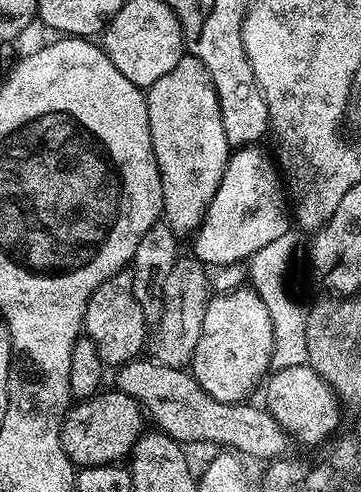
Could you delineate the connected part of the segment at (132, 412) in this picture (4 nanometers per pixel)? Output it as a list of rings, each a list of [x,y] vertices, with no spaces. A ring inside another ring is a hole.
[[[97,392],[90,398],[77,401],[60,425],[62,448],[77,468],[119,463],[131,455],[134,444],[140,439],[142,411],[135,400],[119,392],[104,393]]]

